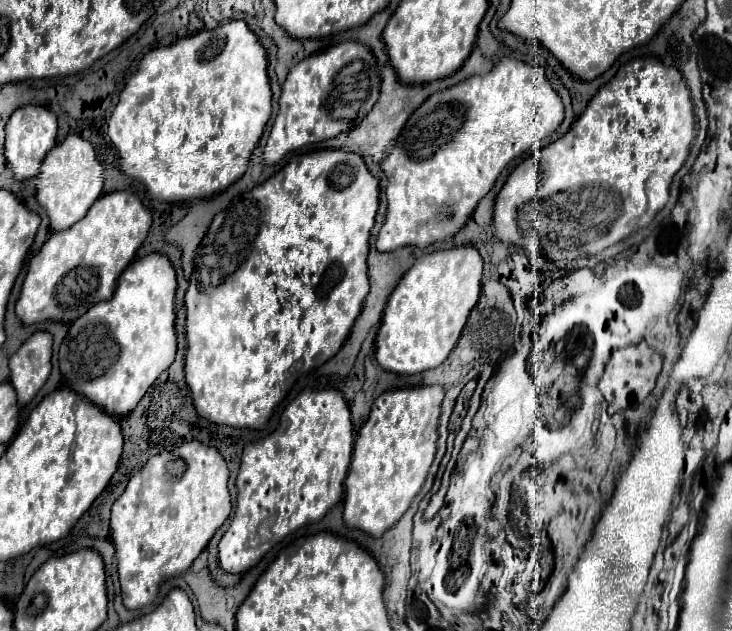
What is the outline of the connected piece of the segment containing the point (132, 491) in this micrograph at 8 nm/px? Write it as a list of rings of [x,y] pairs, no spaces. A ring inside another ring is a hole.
[[[188,441],[172,451],[162,451],[130,477],[124,493],[114,501],[110,513],[110,541],[116,549],[122,603],[126,609],[140,609],[158,597],[158,587],[168,577],[184,573],[208,545],[216,529],[232,511],[228,491],[228,467],[222,455],[200,441]]]

